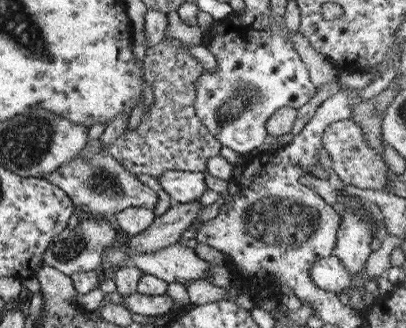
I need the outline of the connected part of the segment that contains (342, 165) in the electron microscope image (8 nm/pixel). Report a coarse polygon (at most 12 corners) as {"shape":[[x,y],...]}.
{"shape":[[353,119],[323,133],[335,179],[384,189],[388,165]]}

